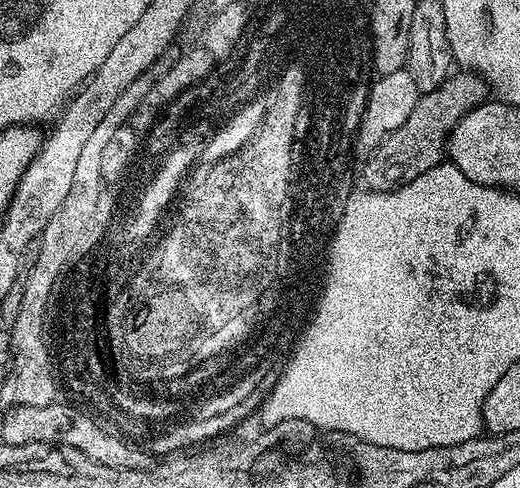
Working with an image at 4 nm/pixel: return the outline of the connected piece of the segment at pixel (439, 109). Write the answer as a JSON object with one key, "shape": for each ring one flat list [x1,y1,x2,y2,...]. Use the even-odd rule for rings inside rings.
{"shape":[[468,70,459,73,449,75,439,84,438,89,421,93,416,102,416,110,408,114,404,126,392,130,392,134,388,134,384,142,380,142,378,149,365,157,362,180,369,191,389,192,402,188,408,182,420,178,420,174,443,163,448,152,450,131,456,126,456,122,460,122,460,118,464,118,464,114,471,112,477,104,485,104,488,100,488,86,482,77]]}

